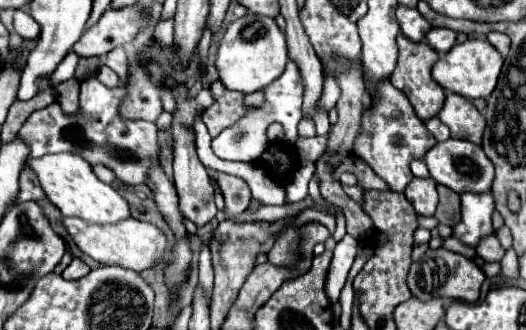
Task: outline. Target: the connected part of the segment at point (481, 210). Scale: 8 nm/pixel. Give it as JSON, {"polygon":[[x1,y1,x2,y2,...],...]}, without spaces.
{"polygon":[[490,192,486,194,462,194,462,218,456,226,452,226,452,236,456,236,462,244,476,248,478,242,490,234,492,228,492,212,494,198]]}

